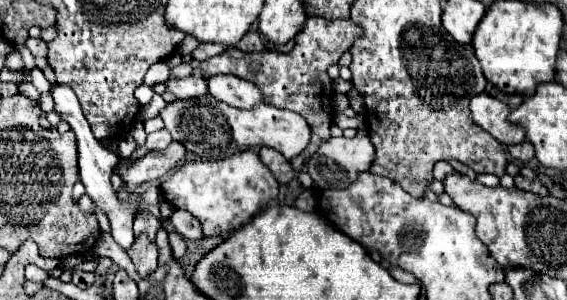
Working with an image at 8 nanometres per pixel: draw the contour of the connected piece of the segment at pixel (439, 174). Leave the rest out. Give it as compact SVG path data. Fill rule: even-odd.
M437 162L435 164L435 170L433 170L433 176L435 176L435 180L445 180L449 174L457 174L457 170L449 164L449 162Z

